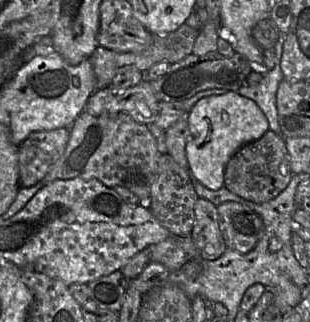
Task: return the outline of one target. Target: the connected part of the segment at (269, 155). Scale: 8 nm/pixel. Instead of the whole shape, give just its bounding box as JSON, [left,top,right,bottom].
[224,129,292,203]

